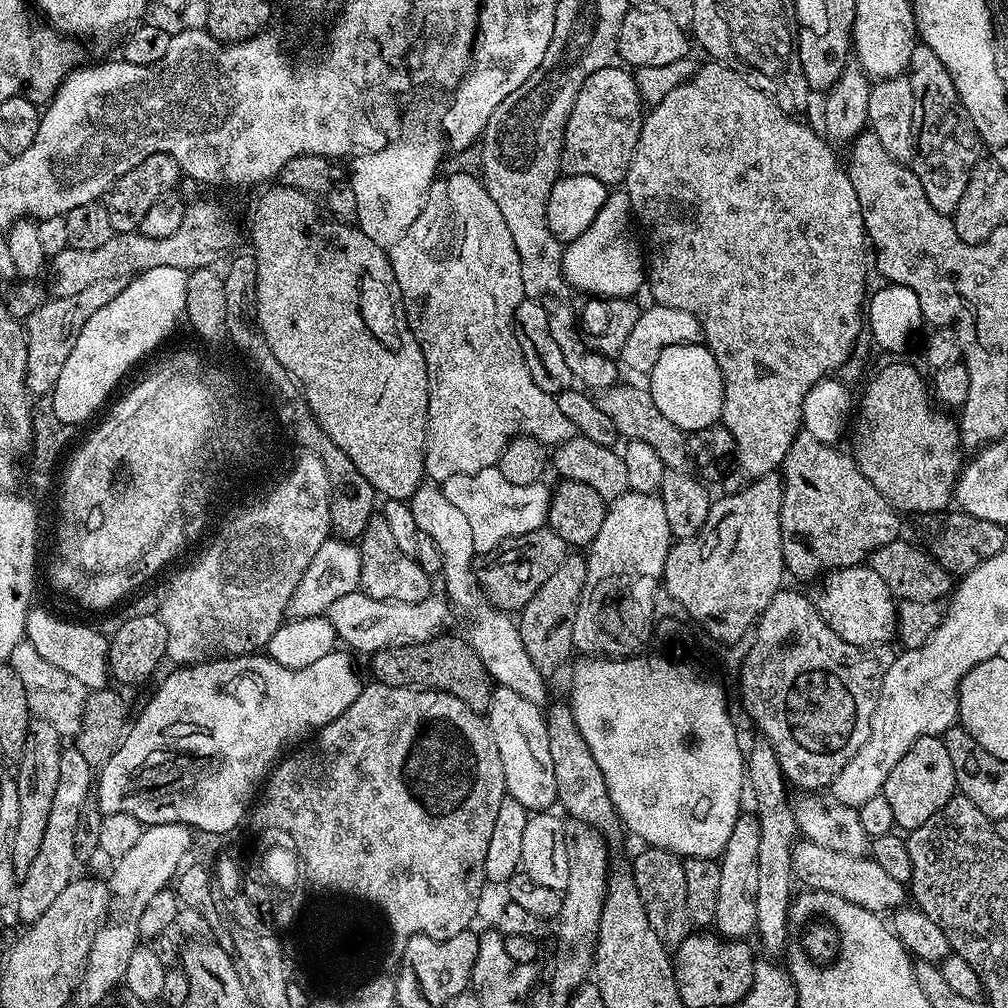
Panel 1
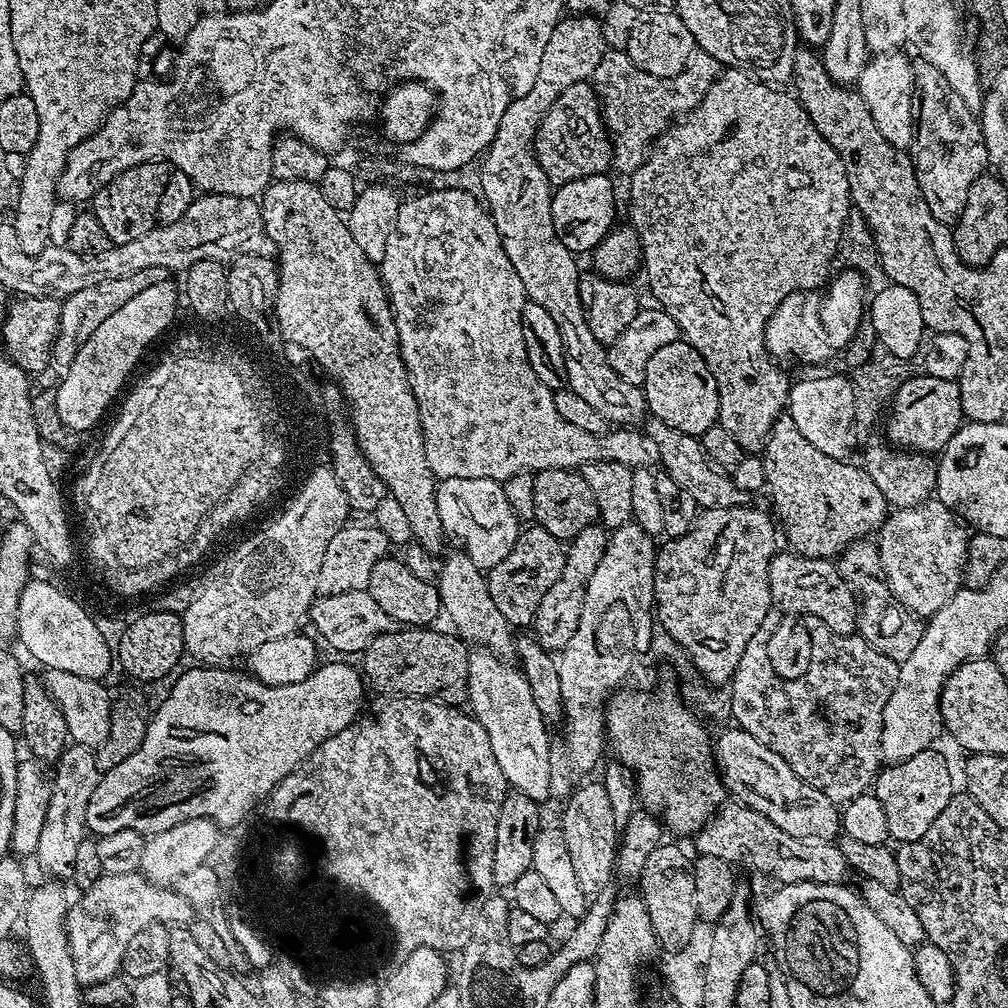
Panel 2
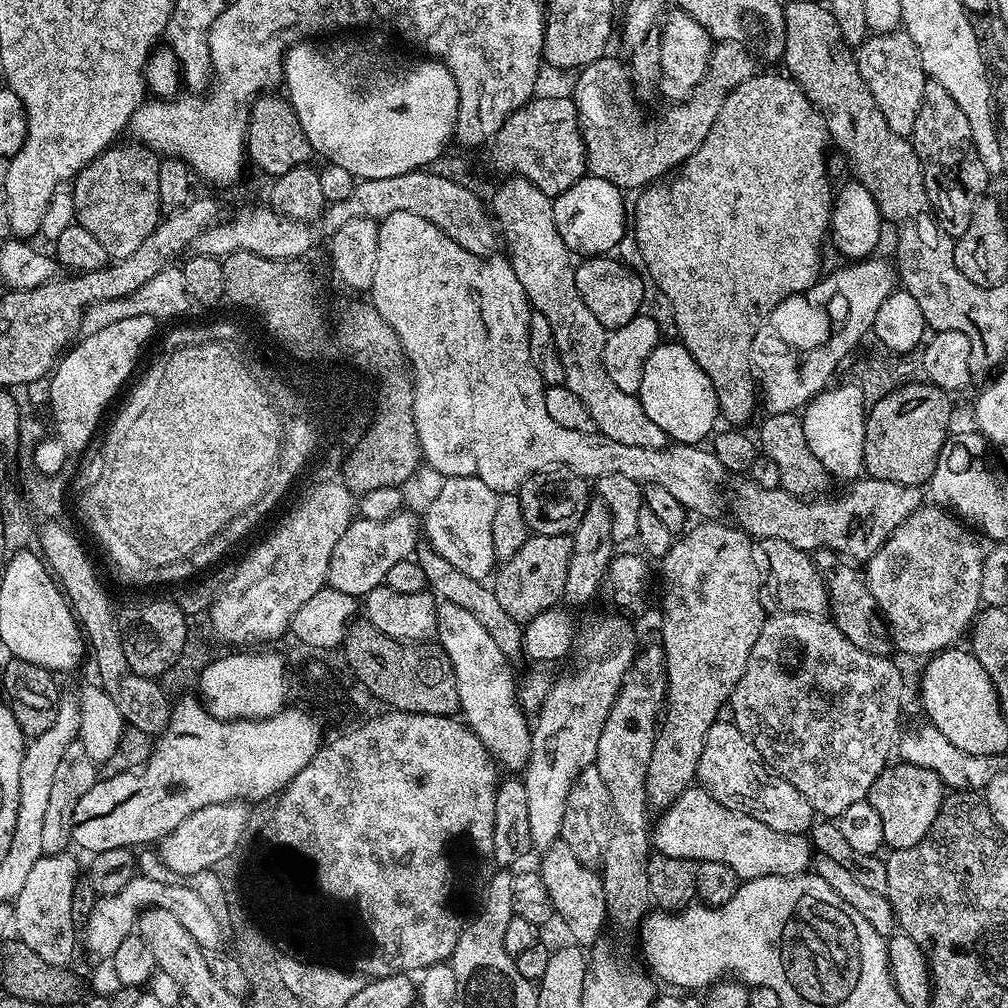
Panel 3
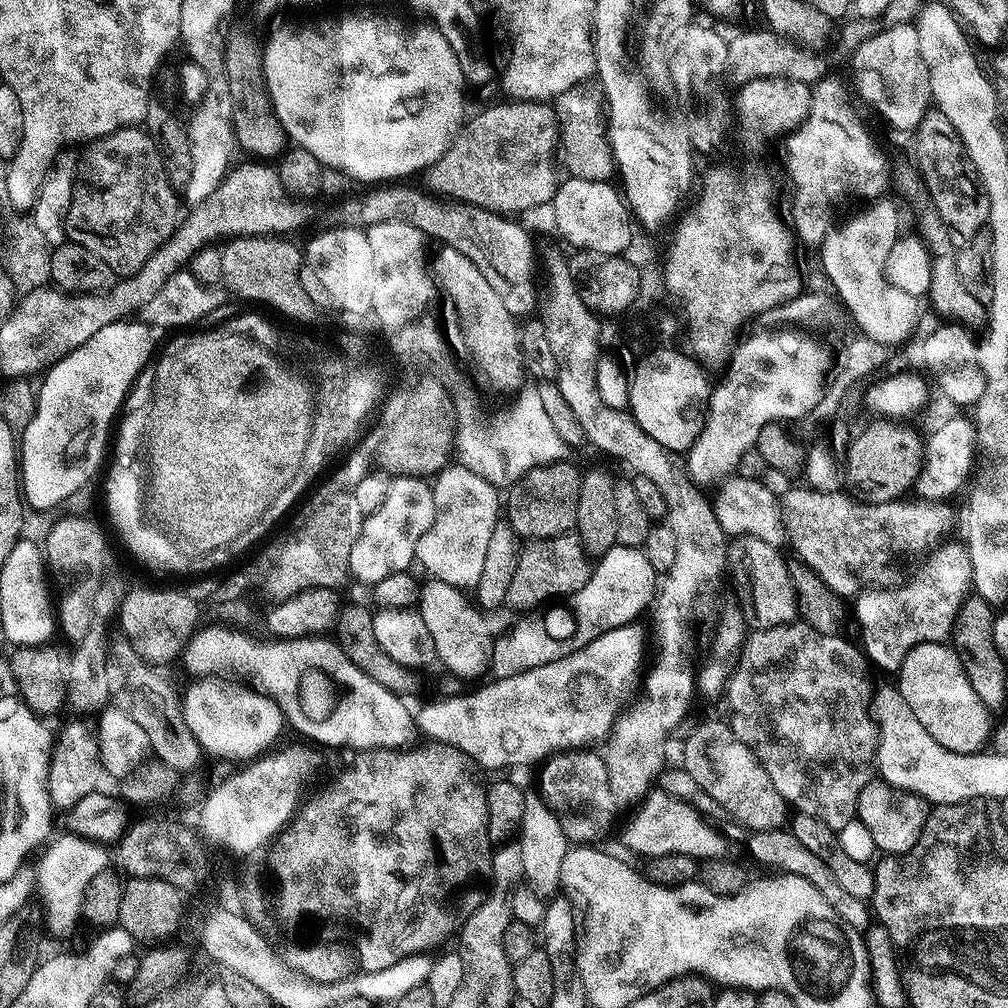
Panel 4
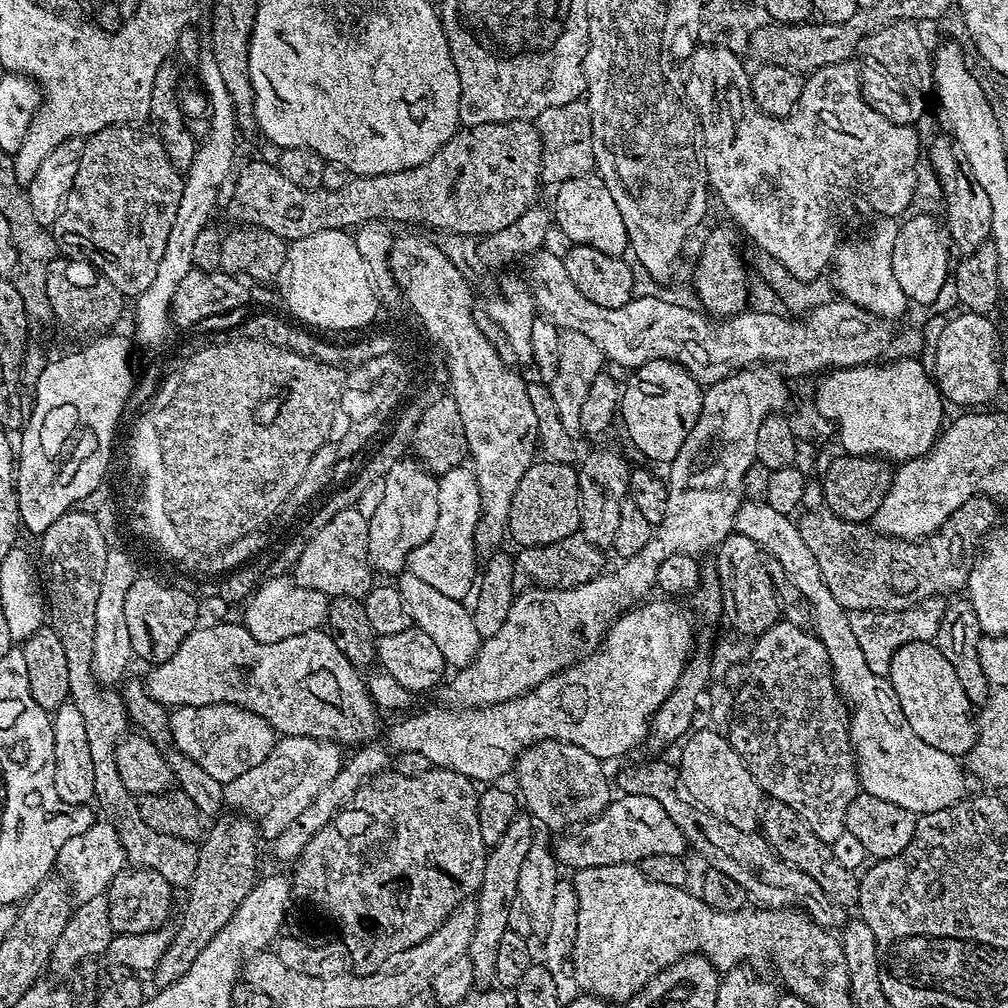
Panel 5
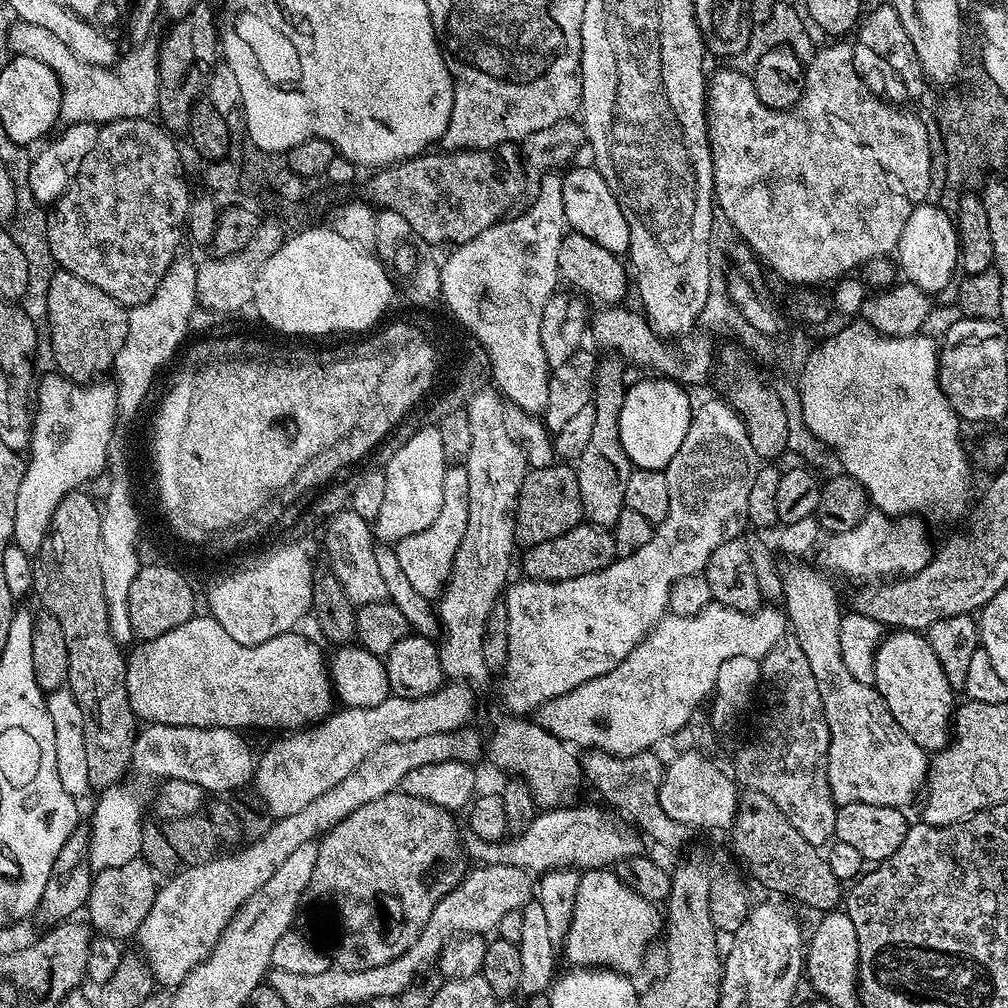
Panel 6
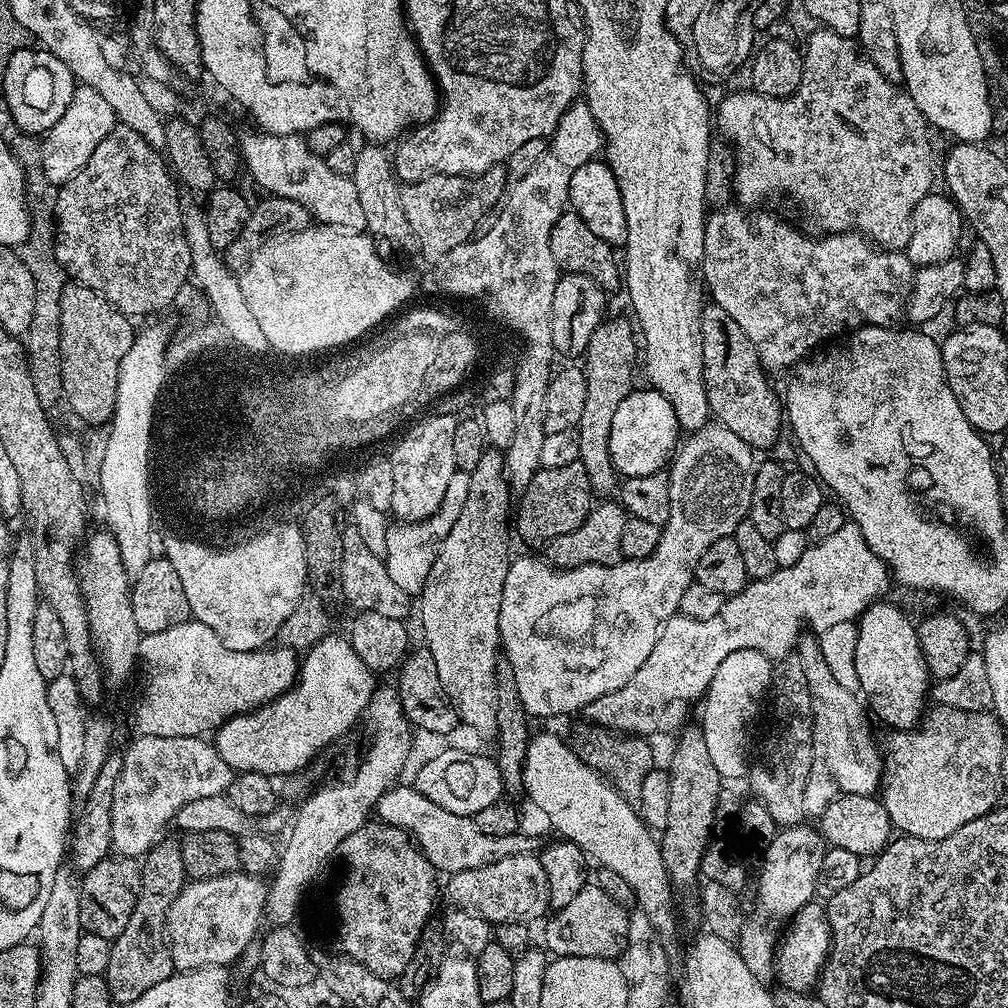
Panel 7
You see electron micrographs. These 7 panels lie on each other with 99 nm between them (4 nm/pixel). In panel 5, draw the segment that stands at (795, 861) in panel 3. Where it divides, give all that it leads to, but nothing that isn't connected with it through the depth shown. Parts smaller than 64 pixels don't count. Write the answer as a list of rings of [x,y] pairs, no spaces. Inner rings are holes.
[[[617,795],[598,818],[579,825],[575,830],[565,831],[561,836],[564,837],[554,844],[556,858],[565,869],[571,870],[615,864],[639,865],[640,860],[650,858],[650,854],[683,857],[684,848],[686,852],[682,830],[674,826],[670,814],[666,814],[654,798],[645,796]]]

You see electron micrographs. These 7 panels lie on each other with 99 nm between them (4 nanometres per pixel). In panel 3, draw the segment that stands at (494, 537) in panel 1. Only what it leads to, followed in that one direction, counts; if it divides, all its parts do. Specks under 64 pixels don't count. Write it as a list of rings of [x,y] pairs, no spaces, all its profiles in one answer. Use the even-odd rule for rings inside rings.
[[[449,476],[441,484],[444,485],[437,490],[436,497],[433,498],[424,520],[422,516],[423,535],[424,532],[428,535],[425,536],[427,543],[431,544],[438,554],[442,554],[442,558],[446,558],[446,562],[450,562],[450,566],[454,566],[459,572],[470,578],[481,582],[487,581],[487,576],[489,575],[489,579],[493,575],[498,564],[496,543],[494,542],[494,506],[498,494],[476,476]]]

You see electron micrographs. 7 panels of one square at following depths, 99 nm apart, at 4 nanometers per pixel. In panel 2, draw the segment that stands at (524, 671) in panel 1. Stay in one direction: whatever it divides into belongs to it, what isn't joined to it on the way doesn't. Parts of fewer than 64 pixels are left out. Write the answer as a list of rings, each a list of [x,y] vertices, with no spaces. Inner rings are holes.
[[[463,550],[452,552],[438,564],[438,587],[440,589],[440,607],[443,615],[453,624],[461,640],[472,646],[479,646],[485,652],[492,652],[501,658],[508,658],[514,652],[514,629],[508,620],[494,606],[494,598],[488,593],[488,581],[485,573]]]

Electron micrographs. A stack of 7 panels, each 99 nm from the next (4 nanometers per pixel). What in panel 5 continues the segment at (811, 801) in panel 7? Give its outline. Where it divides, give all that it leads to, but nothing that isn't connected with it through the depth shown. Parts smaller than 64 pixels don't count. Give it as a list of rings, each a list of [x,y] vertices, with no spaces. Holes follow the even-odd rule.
[[[748,498],[736,515],[735,531],[749,536],[760,547],[760,551],[771,559],[773,556],[780,563],[779,571],[786,575],[787,583],[796,586],[808,602],[814,635],[822,642],[822,646],[826,646],[826,654],[830,654],[832,677],[840,692],[840,699],[850,713],[848,733],[852,739],[852,751],[856,753],[856,777],[860,780],[860,788],[874,798],[882,798],[882,802],[892,802],[894,806],[902,806],[913,814],[946,810],[946,806],[965,799],[966,772],[961,761],[950,754],[942,754],[942,750],[934,750],[934,746],[926,746],[926,742],[914,734],[910,722],[906,722],[906,714],[902,714],[902,702],[898,702],[898,694],[894,694],[892,681],[887,676],[876,676],[874,670],[866,666],[866,654],[862,654],[862,646],[858,646],[858,638],[854,638],[854,630],[850,630],[850,613],[840,605],[838,598],[834,598],[834,594],[830,594],[822,578],[822,570],[818,570],[818,562],[814,562],[814,554],[802,538],[799,523],[792,516],[778,514],[778,510],[774,510],[774,506],[763,499]]]

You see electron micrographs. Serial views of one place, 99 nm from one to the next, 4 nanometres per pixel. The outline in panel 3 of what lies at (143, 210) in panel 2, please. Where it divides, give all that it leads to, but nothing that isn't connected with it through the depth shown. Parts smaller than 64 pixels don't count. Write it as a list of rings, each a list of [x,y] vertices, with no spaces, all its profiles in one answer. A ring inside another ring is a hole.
[[[113,143],[76,173],[70,184],[76,223],[82,225],[108,251],[109,257],[134,254],[160,225],[162,209],[158,198],[158,170],[161,157],[145,144]]]

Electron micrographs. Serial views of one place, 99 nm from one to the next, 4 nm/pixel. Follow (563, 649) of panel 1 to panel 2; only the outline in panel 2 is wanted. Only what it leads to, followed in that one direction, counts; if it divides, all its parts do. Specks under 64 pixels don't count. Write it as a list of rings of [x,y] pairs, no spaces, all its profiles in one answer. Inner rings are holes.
[[[595,523],[586,526],[586,530],[579,532],[573,540],[567,541],[562,574],[558,574],[558,582],[554,582],[554,586],[550,586],[546,594],[542,594],[542,602],[538,602],[538,610],[532,619],[530,632],[541,647],[553,654],[559,653],[560,649],[566,646],[566,642],[570,642],[574,630],[578,630],[582,598],[586,594],[590,574],[594,574],[598,562],[602,560],[608,538],[609,533],[599,523]]]

